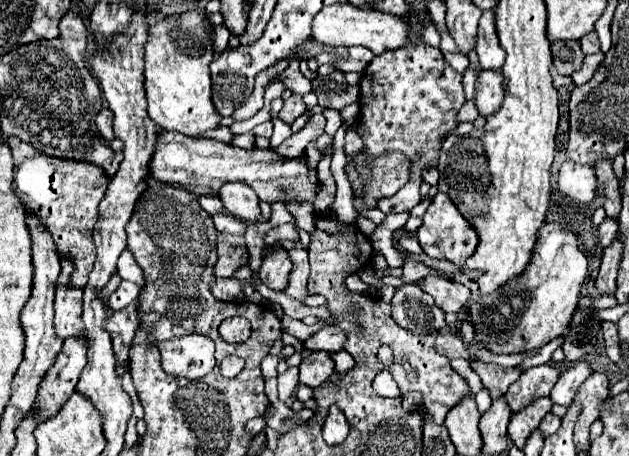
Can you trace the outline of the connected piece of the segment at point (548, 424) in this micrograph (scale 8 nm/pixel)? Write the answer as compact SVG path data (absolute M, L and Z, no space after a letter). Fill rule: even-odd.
M548 413L546 417L544 417L544 421L540 423L540 431L544 431L544 437L548 437L548 435L552 435L558 427L560 427L560 417L556 417L554 413Z

